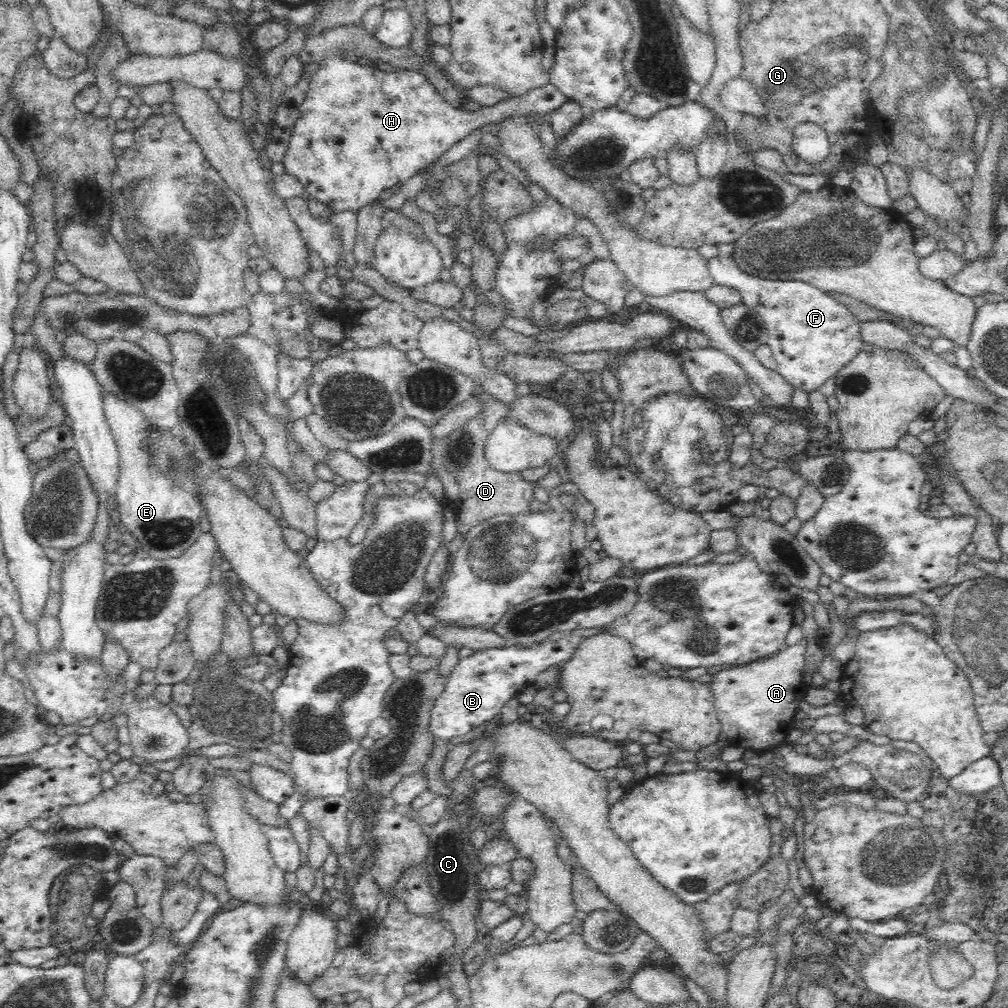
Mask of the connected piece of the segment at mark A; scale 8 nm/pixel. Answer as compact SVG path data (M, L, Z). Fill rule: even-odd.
M806 639L790 645L772 656L754 662L718 669L709 683L721 731L730 746L743 748L747 754L759 754L786 743L788 732L800 716L799 704L809 686L802 681L806 658Z

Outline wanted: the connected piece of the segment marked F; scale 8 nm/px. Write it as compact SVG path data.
M717 255L707 260L716 285L736 289L742 303L764 318L776 371L796 389L814 392L835 376L862 349L860 321L850 310L810 283L800 280L770 280L748 275L730 257Z

